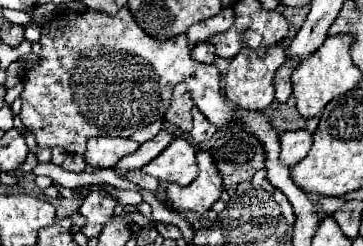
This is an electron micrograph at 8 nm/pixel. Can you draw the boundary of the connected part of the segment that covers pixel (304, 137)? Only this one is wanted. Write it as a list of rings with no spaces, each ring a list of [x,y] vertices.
[[[296,130],[296,132],[284,132],[280,136],[280,144],[282,144],[282,152],[280,152],[280,160],[282,164],[286,164],[288,168],[296,166],[310,150],[312,146],[312,134],[306,130]]]

